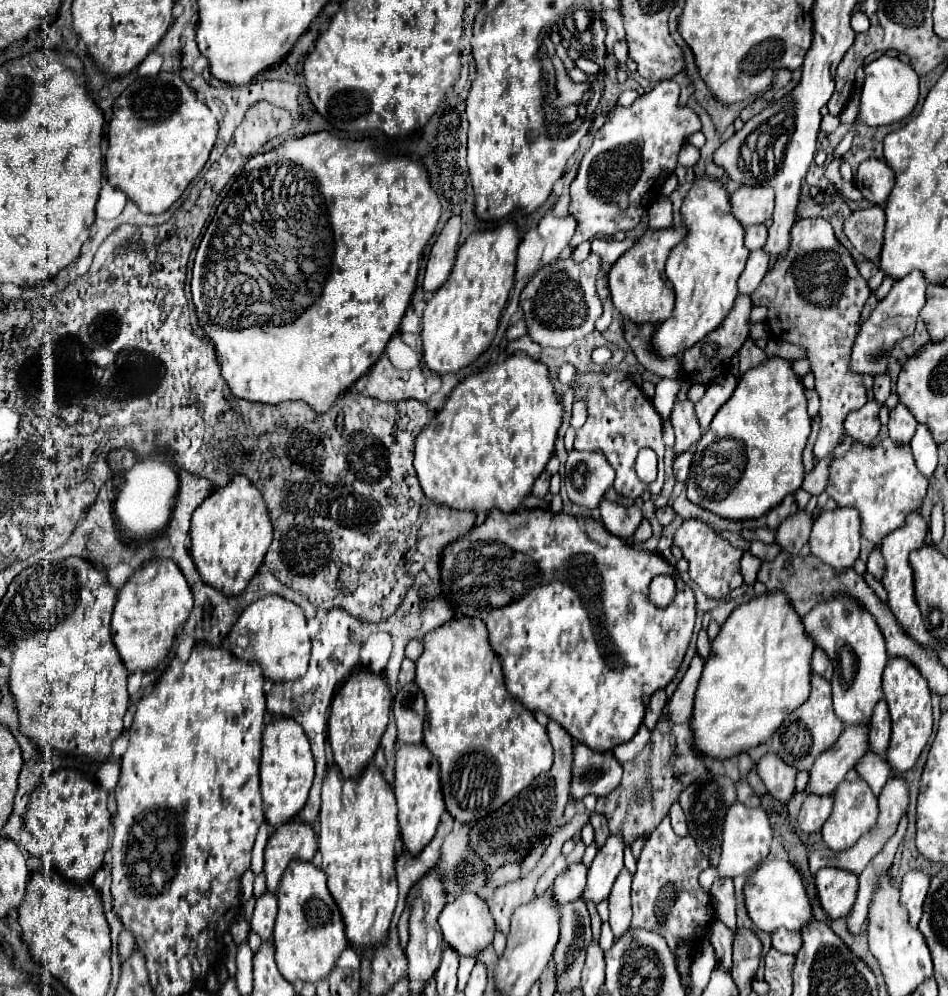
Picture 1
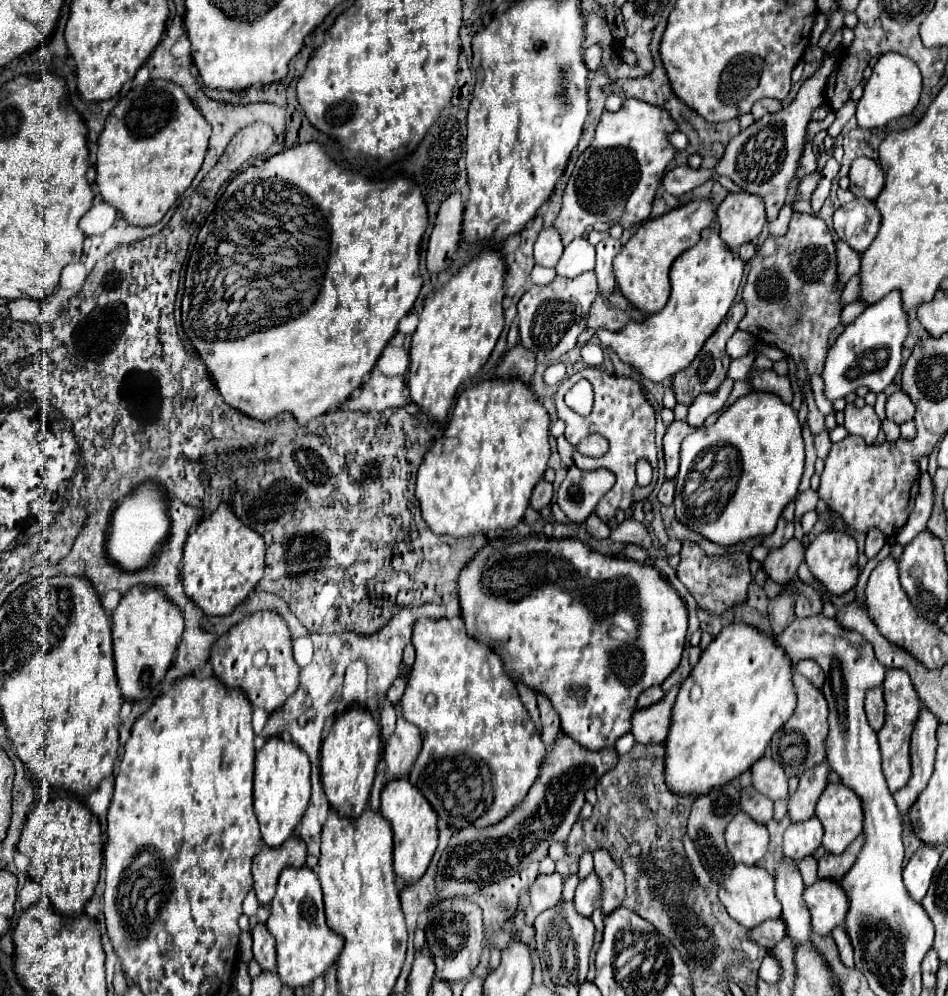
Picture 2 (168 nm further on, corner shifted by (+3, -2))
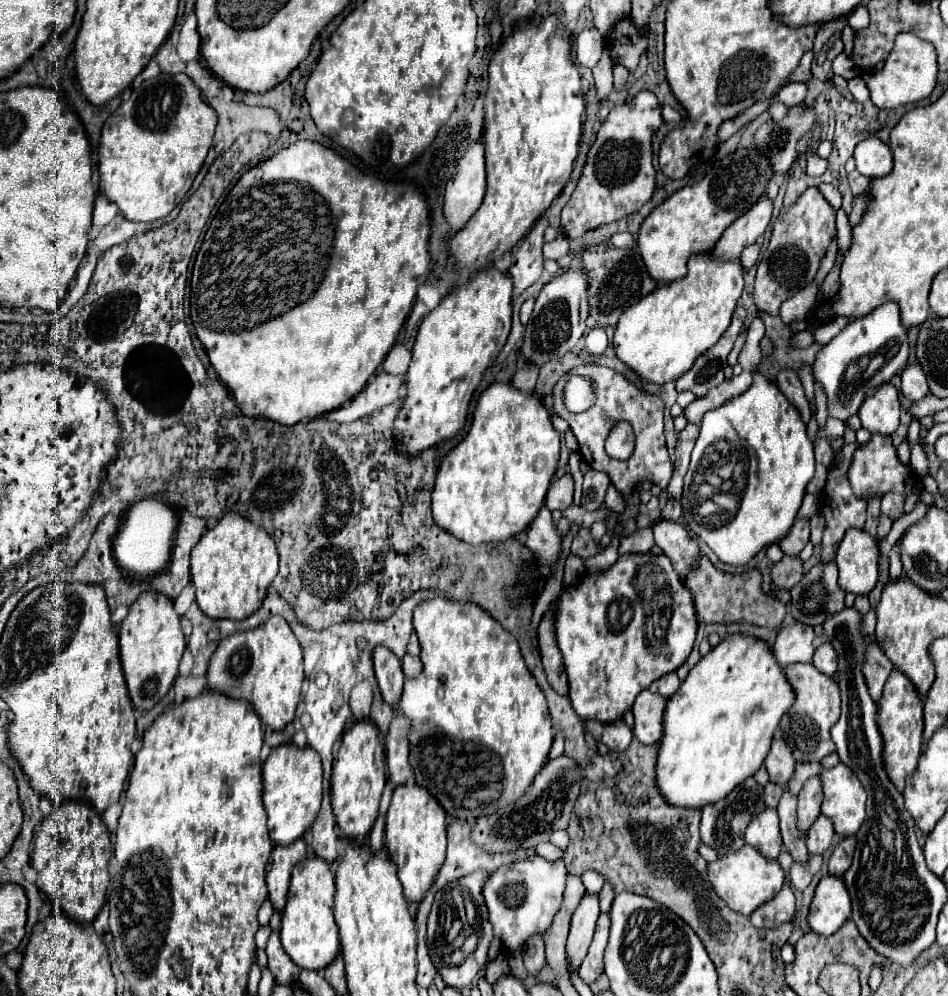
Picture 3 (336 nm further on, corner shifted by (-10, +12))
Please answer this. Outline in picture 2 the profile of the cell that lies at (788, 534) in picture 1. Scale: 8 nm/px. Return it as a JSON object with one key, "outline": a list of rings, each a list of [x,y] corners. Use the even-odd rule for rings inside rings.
{"outline":[[[792,539],[784,547],[770,551],[766,561],[762,563],[762,567],[764,567],[764,573],[768,579],[784,585],[796,575],[802,559],[804,559],[804,545],[796,539]]]}

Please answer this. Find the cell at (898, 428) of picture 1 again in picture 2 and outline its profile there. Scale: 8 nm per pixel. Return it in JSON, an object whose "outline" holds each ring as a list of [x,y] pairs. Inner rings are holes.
{"outline":[[[900,389],[900,391],[894,391],[888,401],[886,401],[886,415],[890,421],[894,423],[904,423],[904,421],[912,421],[914,419],[914,403],[912,399]]]}

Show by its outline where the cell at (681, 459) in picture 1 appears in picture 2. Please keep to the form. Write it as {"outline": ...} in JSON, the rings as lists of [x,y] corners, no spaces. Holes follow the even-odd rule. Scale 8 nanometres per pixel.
{"outline":[[[664,481],[664,485],[658,491],[658,501],[662,505],[672,505],[674,499],[674,481]]]}

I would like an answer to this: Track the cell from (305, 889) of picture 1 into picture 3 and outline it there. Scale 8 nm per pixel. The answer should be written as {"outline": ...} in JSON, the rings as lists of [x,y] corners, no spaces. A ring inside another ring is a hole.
{"outline":[[[321,857],[303,859],[293,867],[291,885],[287,895],[287,905],[283,909],[281,921],[281,943],[285,953],[295,965],[309,971],[325,969],[339,951],[339,929],[333,919],[333,895],[335,881],[327,861]]]}

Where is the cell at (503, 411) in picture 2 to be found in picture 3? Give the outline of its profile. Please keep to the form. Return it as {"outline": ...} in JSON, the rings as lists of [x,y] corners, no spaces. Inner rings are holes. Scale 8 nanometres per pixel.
{"outline":[[[493,383],[481,391],[473,411],[467,435],[445,455],[439,465],[433,487],[433,517],[439,527],[451,531],[465,543],[479,545],[483,541],[505,541],[521,533],[537,515],[547,495],[551,477],[559,463],[559,431],[551,423],[545,403],[533,395],[519,391],[511,383]]]}

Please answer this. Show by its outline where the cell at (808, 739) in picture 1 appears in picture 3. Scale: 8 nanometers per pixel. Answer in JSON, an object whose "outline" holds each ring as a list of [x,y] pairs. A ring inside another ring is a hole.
{"outline":[[[811,663],[789,665],[785,669],[785,675],[787,675],[789,683],[793,685],[797,699],[795,699],[793,707],[787,711],[787,715],[783,715],[783,719],[781,719],[783,737],[785,737],[787,745],[791,747],[797,763],[821,761],[823,757],[827,757],[829,753],[835,751],[835,743],[831,741],[829,729],[833,723],[837,723],[839,713],[841,713],[841,697],[839,697],[837,683],[833,677],[827,677],[821,671],[817,671]]]}

